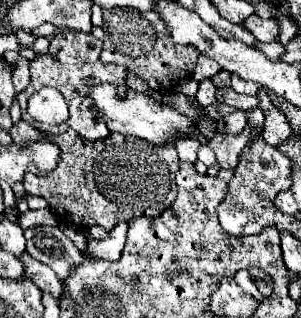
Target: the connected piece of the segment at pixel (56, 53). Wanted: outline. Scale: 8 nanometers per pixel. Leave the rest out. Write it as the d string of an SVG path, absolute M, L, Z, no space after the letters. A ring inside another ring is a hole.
M60 31L60 33L56 33L50 41L50 51L46 55L38 55L32 61L32 65L30 65L32 81L30 81L28 89L18 95L18 103L20 103L20 109L22 109L22 119L28 121L30 125L34 125L36 129L40 129L46 135L60 135L66 129L74 129L84 139L106 139L110 135L110 131L108 131L108 127L104 127L102 119L96 115L96 109L92 107L92 101L86 97L86 93L88 93L90 85L98 85L98 83L116 83L116 87L120 87L120 91L124 91L124 87L126 87L126 67L104 65L100 61L100 51L102 51L102 41L96 39L92 33L80 33L80 31ZM44 85L56 87L66 97L66 103L70 105L70 117L68 117L66 123L46 125L46 123L34 121L28 115L28 111L26 111L28 99Z

